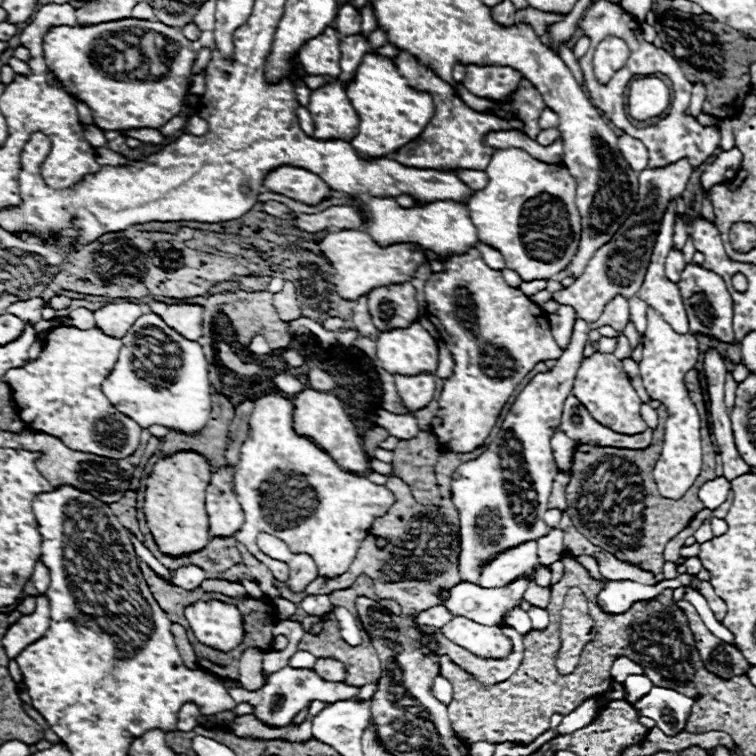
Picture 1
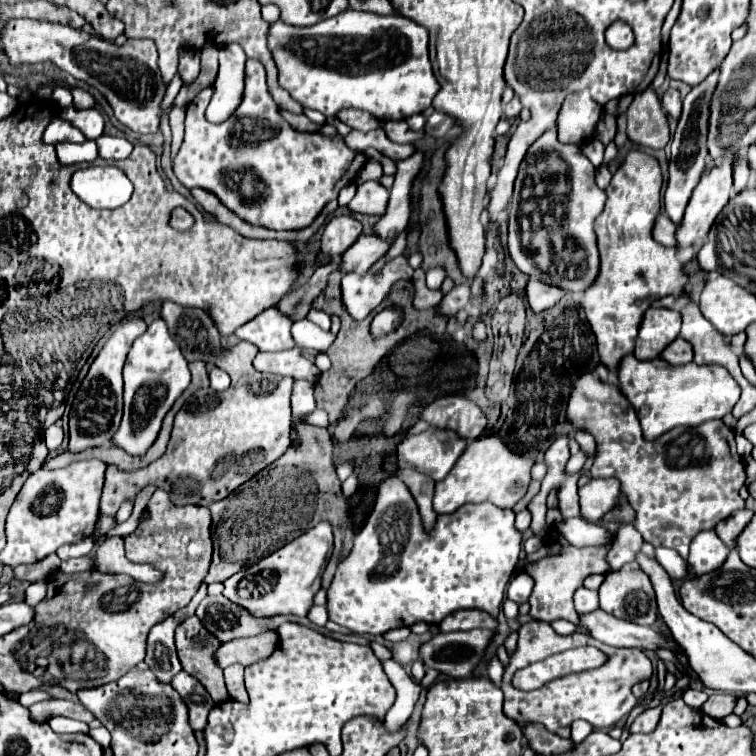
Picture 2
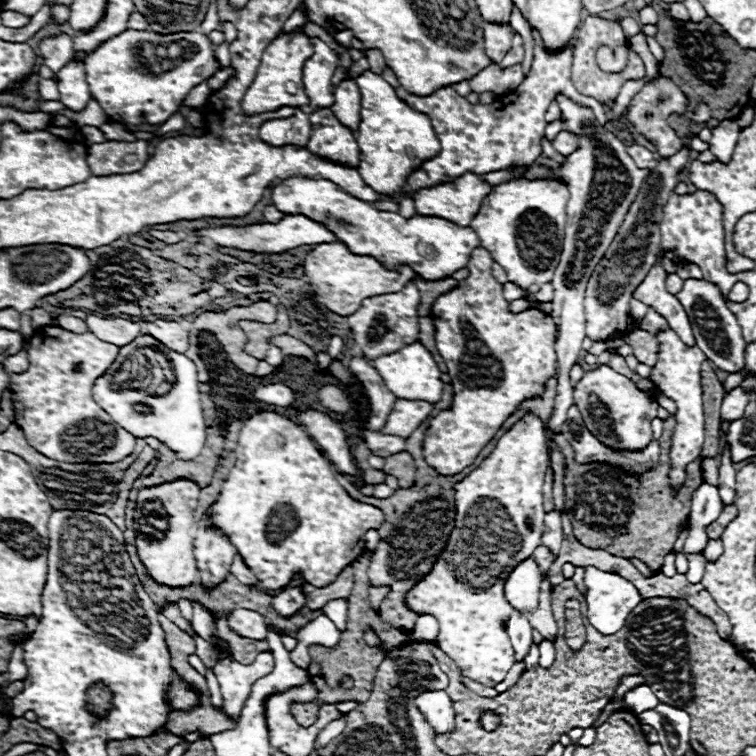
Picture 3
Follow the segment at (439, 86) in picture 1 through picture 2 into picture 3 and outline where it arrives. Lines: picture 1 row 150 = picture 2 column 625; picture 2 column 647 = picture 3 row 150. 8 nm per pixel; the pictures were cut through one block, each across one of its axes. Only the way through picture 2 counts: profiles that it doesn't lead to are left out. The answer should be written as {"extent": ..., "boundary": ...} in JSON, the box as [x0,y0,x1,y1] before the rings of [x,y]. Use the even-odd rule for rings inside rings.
{"extent":[382,30,608,190],"boundary":[[[532,30],[532,38],[534,38],[534,60],[532,60],[532,68],[526,74],[524,82],[514,92],[498,96],[492,104],[470,104],[466,98],[458,96],[450,86],[438,88],[430,96],[416,96],[402,88],[396,74],[388,66],[384,68],[382,76],[394,86],[396,94],[404,102],[408,102],[408,106],[412,106],[414,110],[420,110],[430,116],[432,126],[440,140],[440,154],[426,160],[420,168],[416,168],[416,172],[412,172],[406,178],[406,182],[412,190],[440,184],[442,176],[458,178],[466,172],[486,174],[486,172],[494,172],[494,170],[506,170],[512,164],[516,164],[516,166],[532,164],[542,154],[540,138],[544,136],[544,126],[546,126],[544,114],[560,90],[566,96],[570,96],[572,100],[590,106],[602,124],[608,122],[604,116],[604,106],[590,96],[582,96],[572,84],[570,70],[572,70],[574,44],[570,42],[560,52],[548,54],[538,30]]]}

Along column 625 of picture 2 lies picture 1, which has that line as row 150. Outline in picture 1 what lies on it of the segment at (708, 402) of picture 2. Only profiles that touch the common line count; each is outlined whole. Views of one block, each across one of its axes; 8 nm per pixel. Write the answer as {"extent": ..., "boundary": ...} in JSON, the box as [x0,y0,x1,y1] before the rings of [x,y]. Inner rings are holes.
{"extent":[346,52,434,158],"boundary":[[[372,52],[364,54],[352,82],[346,86],[346,94],[360,116],[358,134],[352,138],[352,146],[364,158],[378,158],[396,152],[400,144],[414,140],[434,114],[432,96],[410,88],[390,58]]]}

